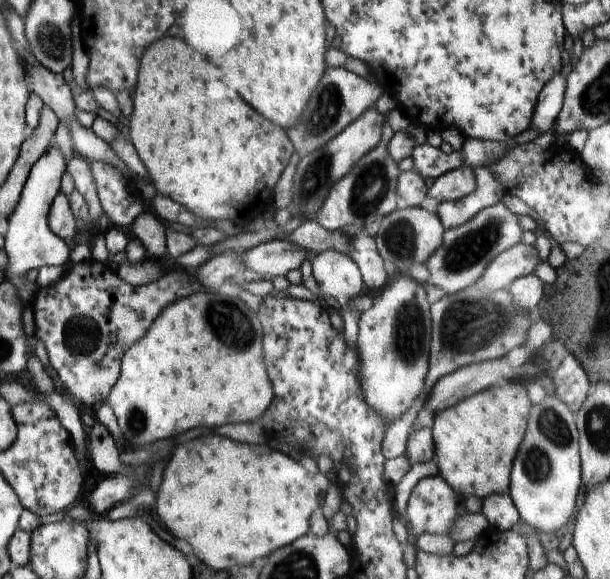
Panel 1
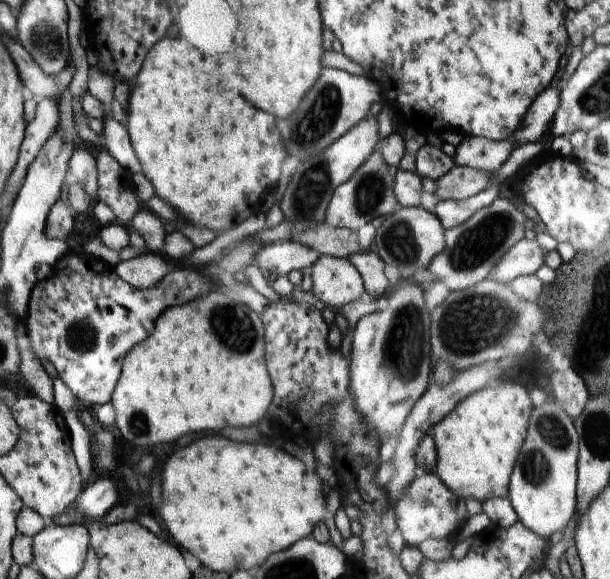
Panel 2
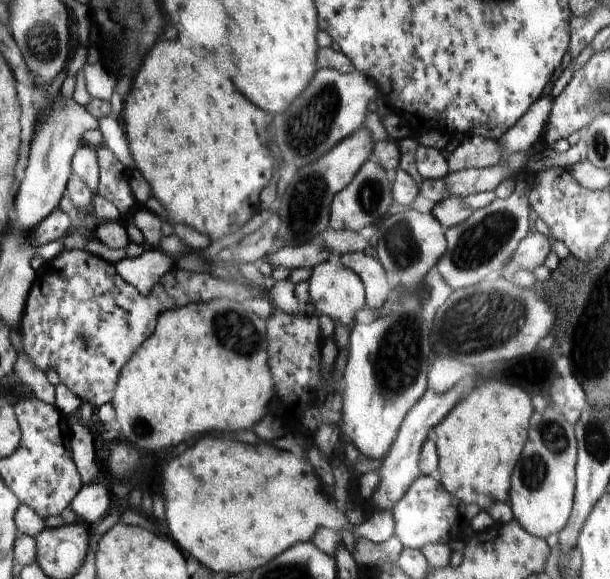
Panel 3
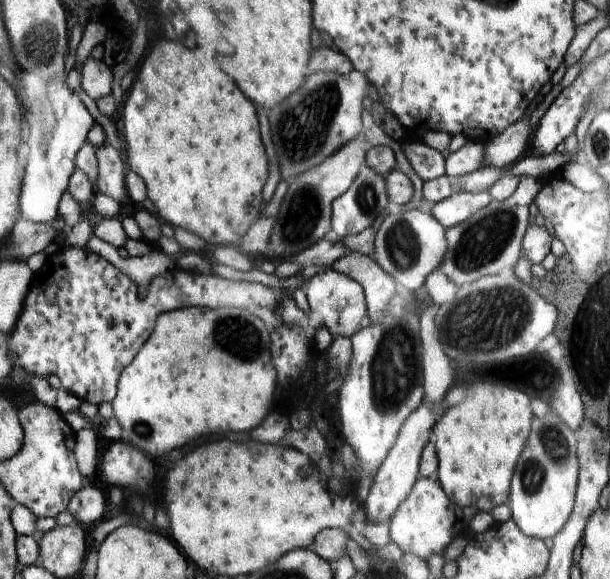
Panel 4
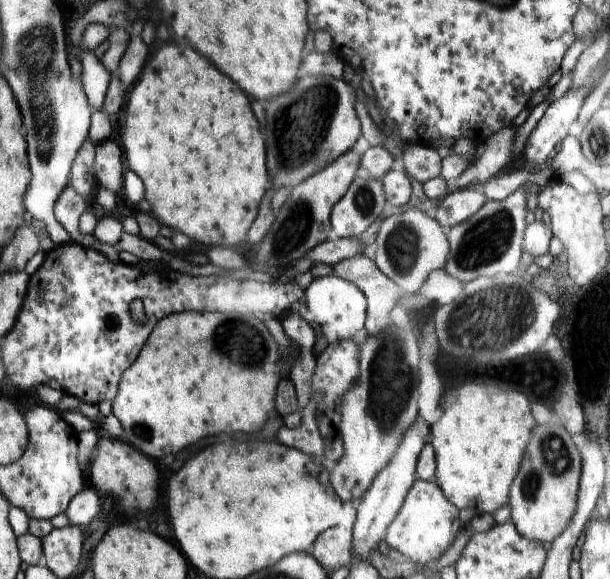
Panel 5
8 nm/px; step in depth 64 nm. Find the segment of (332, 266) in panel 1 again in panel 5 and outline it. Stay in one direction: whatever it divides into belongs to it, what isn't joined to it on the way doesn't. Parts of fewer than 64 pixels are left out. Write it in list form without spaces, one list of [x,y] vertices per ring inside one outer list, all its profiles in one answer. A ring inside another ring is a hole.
[[[336,274],[317,277],[305,290],[306,317],[316,329],[317,335],[324,336],[326,342],[352,341],[352,336],[364,328],[364,320],[367,320],[366,299],[364,293],[354,283]]]

